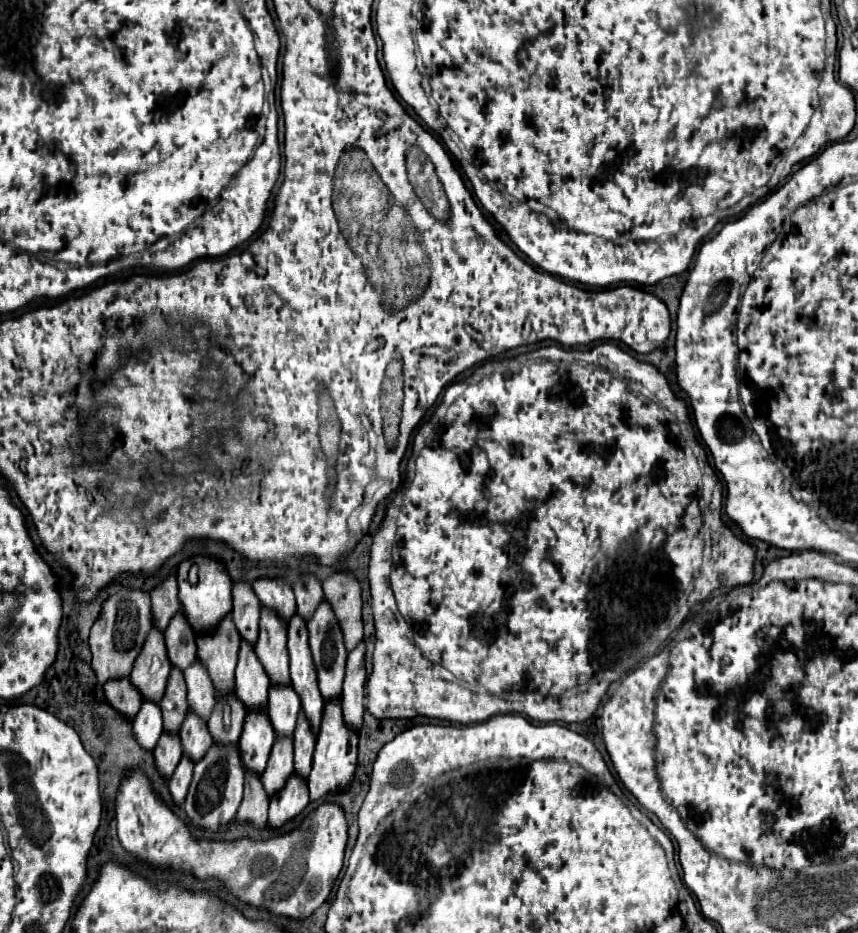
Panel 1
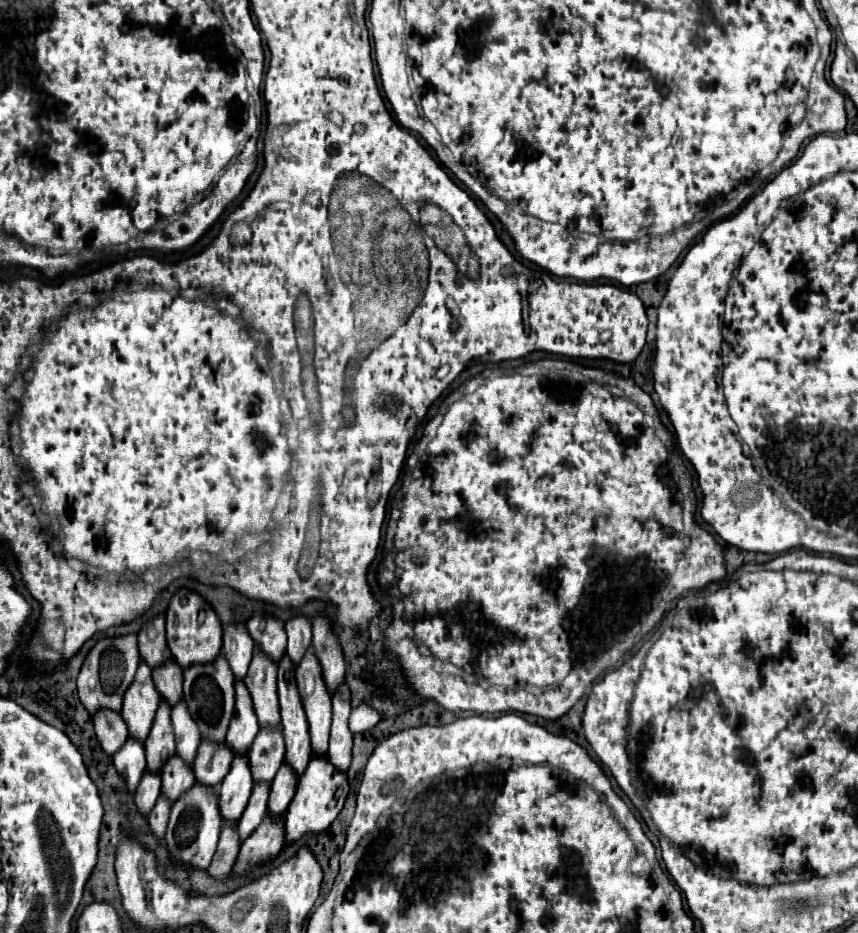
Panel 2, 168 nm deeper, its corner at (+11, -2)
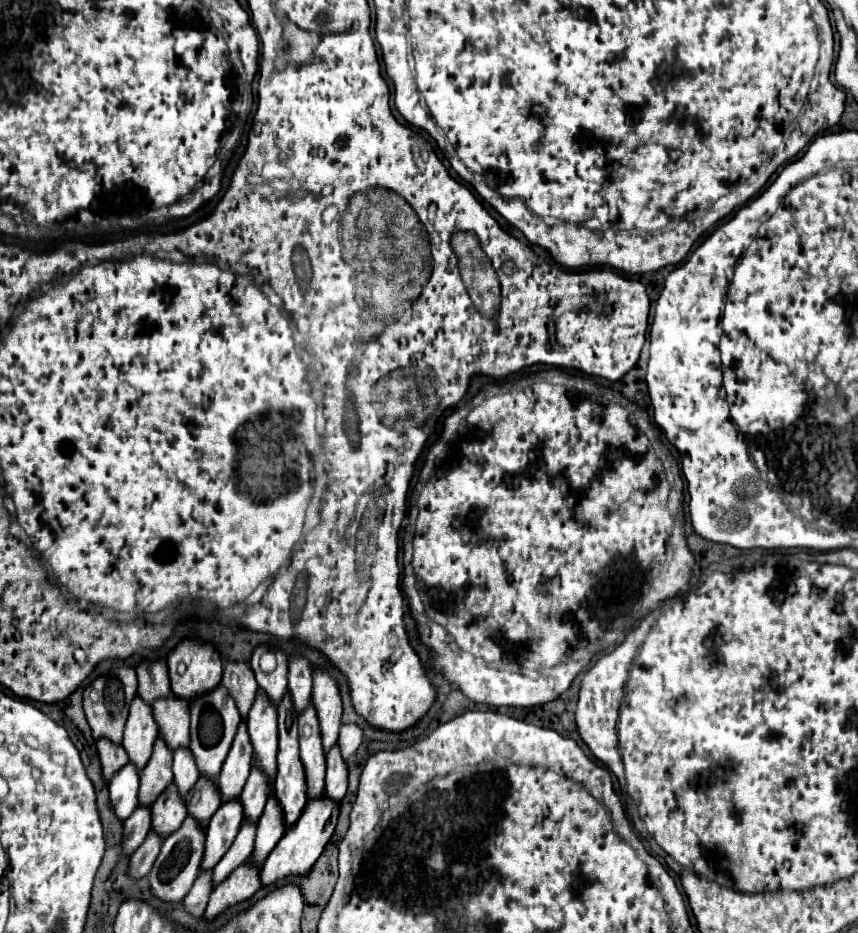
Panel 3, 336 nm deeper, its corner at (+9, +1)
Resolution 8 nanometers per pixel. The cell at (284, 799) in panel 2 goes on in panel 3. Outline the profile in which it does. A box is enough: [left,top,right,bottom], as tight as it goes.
[247,796,285,868]

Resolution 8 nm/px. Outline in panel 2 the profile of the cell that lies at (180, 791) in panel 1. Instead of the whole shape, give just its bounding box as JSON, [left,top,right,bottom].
[149,793,171,837]

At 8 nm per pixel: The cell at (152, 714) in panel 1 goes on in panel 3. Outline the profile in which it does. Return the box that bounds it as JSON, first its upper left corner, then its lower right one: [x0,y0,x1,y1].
[109,764,139,822]

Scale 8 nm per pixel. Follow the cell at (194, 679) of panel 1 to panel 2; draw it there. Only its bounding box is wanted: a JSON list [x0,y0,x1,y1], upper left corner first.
[171,699,201,763]

